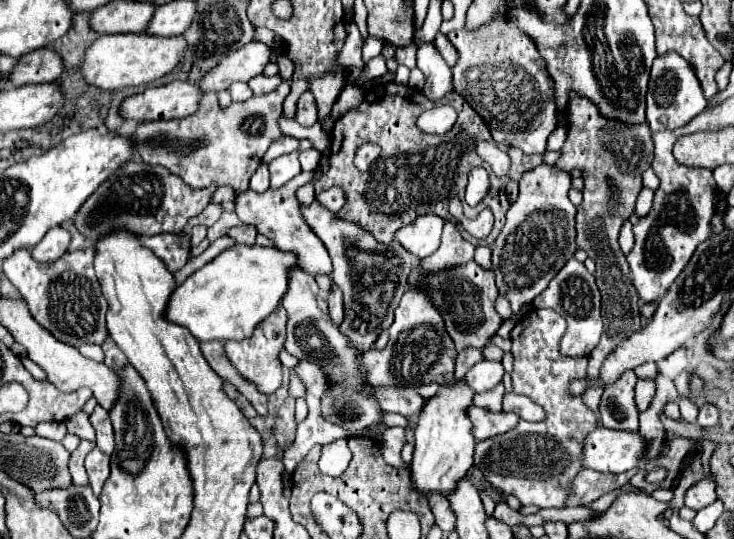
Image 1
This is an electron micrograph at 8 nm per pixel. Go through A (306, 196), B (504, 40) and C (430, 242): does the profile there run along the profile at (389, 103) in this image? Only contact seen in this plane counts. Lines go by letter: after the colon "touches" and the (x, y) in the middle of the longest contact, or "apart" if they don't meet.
A: touches (314, 182)
B: touches (476, 112)
C: touches (415, 218)

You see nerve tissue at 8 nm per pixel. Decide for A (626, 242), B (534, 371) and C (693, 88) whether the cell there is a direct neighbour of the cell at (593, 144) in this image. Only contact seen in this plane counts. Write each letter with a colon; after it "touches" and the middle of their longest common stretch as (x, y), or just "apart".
A: touches (618, 237)
B: touches (587, 366)
C: touches (649, 126)

